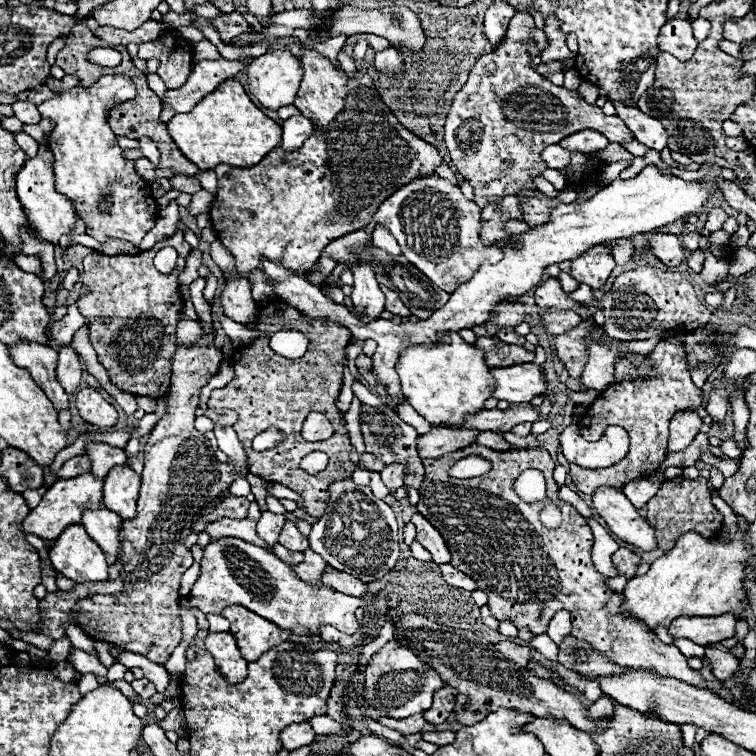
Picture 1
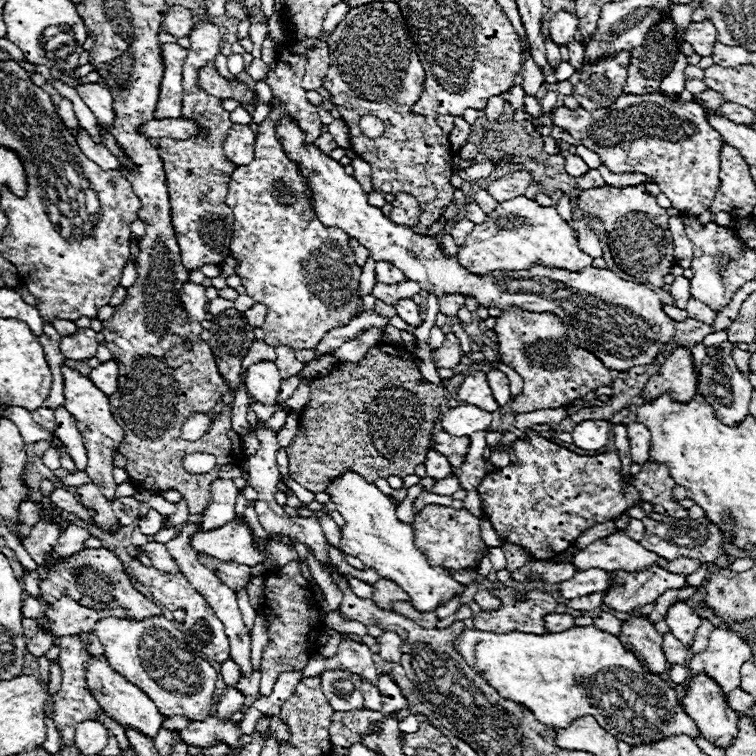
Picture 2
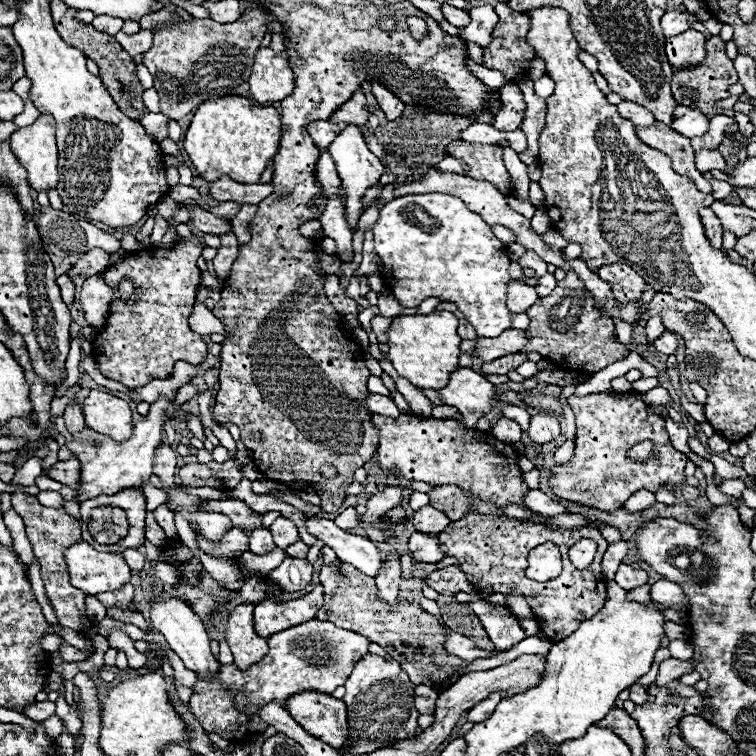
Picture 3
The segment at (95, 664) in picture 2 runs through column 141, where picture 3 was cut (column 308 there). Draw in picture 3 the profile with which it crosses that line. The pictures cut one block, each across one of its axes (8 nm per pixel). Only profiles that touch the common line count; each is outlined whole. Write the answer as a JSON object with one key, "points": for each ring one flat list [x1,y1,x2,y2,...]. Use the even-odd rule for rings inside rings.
{"points":[[302,690,286,700,286,708,306,732,322,738,334,750,340,752,346,746,348,726,342,700,316,690]]}

